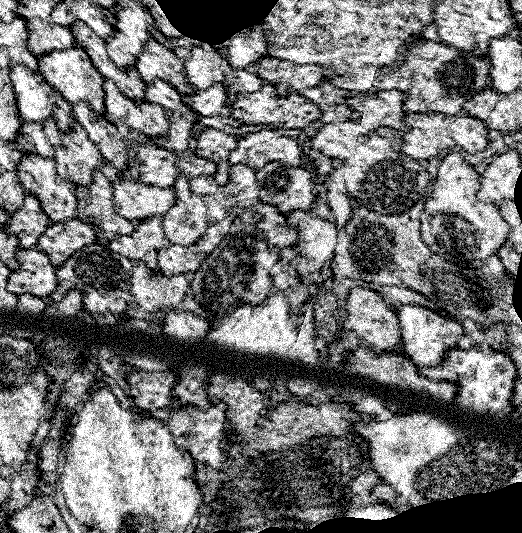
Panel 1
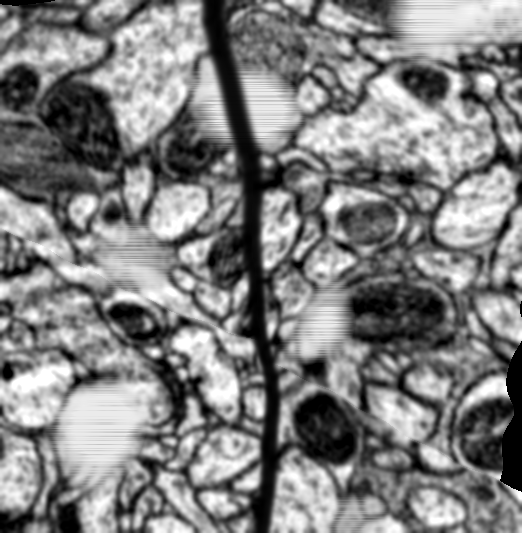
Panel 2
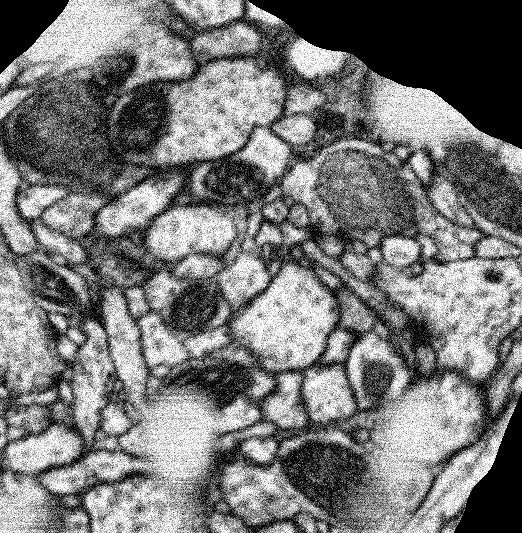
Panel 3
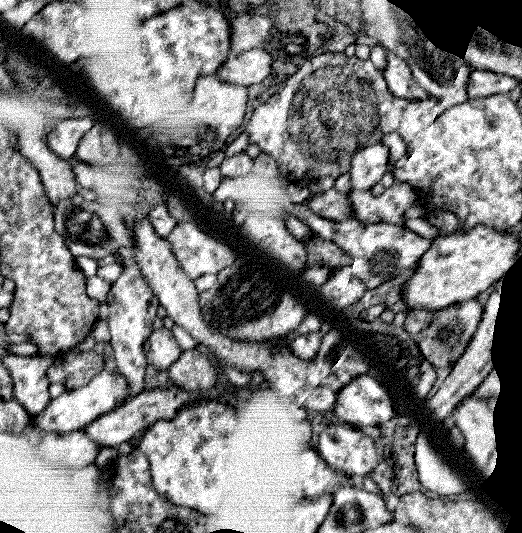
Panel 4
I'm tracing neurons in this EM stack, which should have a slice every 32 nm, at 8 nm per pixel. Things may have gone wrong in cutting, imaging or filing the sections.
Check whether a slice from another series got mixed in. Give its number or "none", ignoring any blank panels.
1

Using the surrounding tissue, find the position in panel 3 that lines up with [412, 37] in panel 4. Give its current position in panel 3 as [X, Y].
[458, 162]

